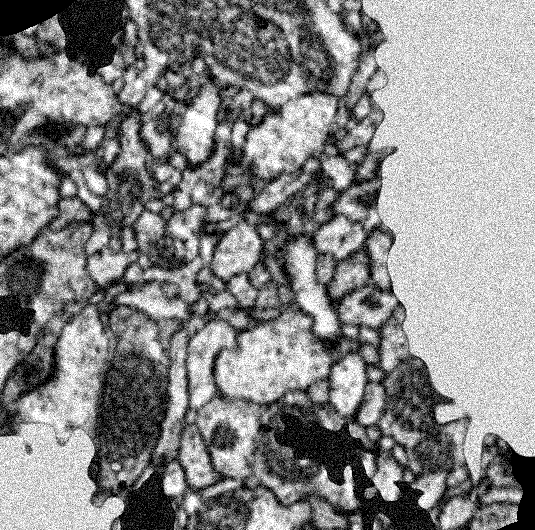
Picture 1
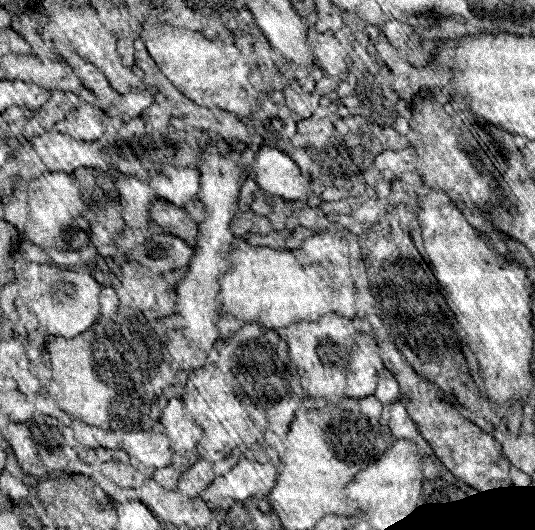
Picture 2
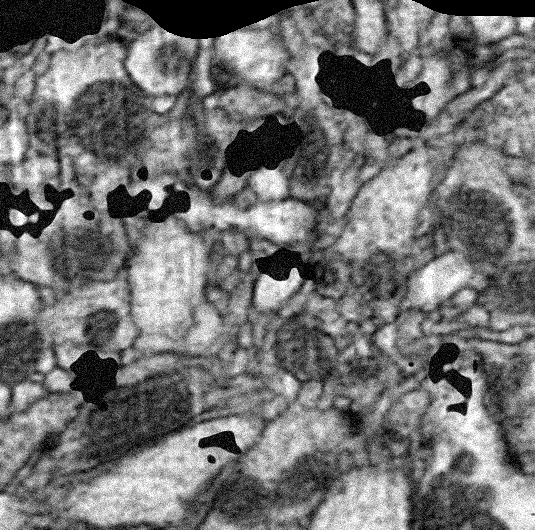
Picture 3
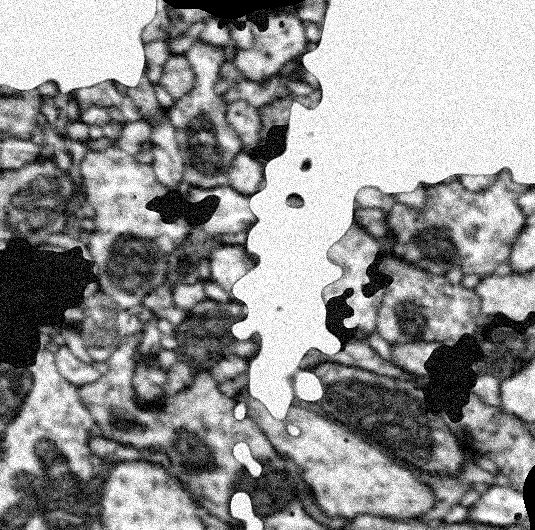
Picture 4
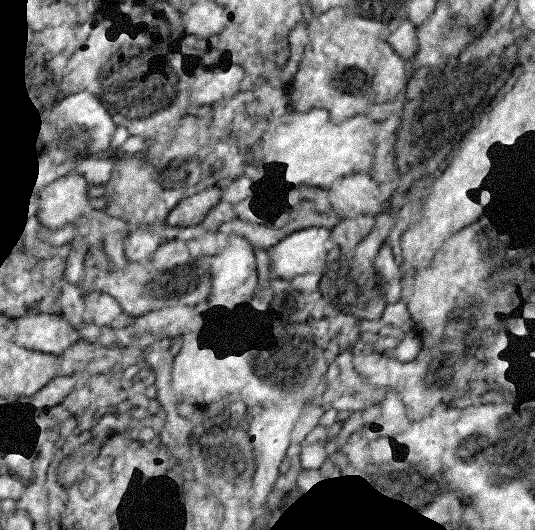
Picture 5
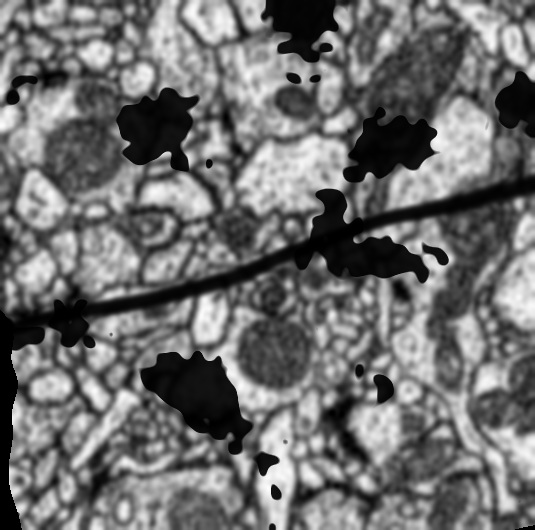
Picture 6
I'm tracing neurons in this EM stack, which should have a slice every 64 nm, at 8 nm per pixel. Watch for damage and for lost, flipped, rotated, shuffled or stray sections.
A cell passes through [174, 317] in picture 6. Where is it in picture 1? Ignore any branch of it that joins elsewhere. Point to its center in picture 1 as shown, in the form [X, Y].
[369, 202]

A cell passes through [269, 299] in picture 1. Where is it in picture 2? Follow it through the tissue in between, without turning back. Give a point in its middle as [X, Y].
[261, 225]

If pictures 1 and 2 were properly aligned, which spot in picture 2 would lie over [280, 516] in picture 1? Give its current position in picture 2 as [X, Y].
[287, 442]

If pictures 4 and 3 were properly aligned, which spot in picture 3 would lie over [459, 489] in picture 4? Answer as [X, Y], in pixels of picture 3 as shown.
[51, 498]

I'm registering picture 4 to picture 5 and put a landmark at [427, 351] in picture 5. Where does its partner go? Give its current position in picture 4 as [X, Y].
[144, 408]

